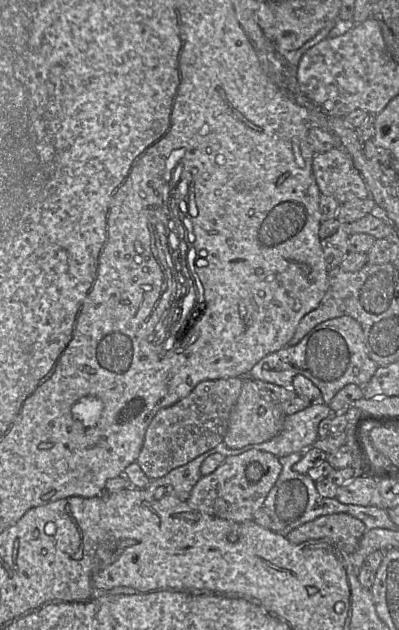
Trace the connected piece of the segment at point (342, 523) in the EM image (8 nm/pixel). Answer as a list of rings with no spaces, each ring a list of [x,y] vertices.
[[[346,513],[320,516],[290,531],[286,538],[292,544],[310,540],[328,540],[341,552],[353,554],[367,528],[357,518]]]

